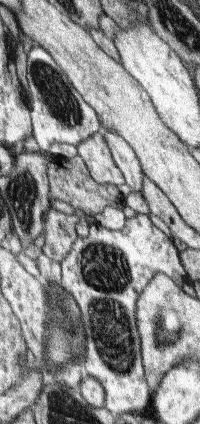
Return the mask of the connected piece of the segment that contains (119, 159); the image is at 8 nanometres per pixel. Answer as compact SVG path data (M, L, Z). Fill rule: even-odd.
M103 127L101 133L104 135L108 147L110 147L110 153L112 153L116 167L122 170L125 183L128 184L131 191L142 193L142 178L145 174L130 144L122 139L120 134L105 129L105 127Z

